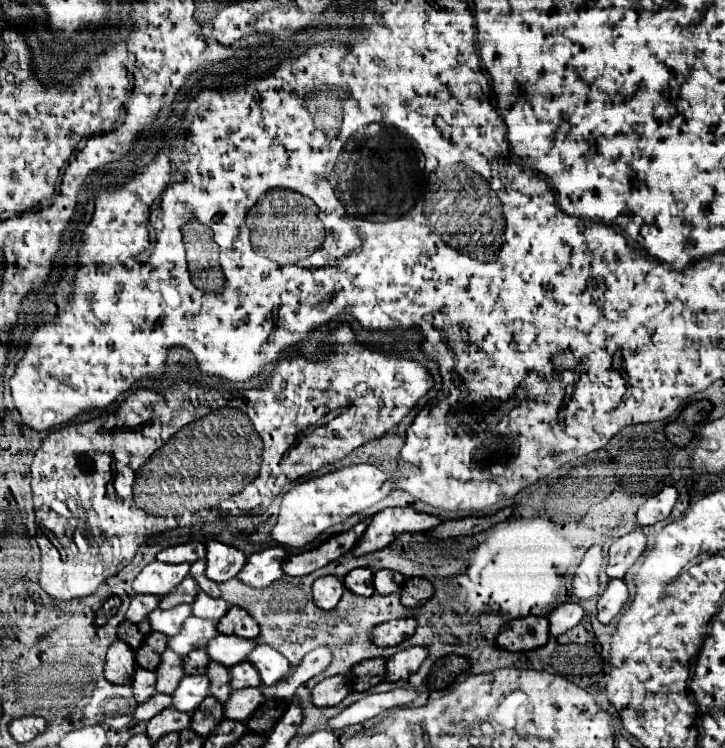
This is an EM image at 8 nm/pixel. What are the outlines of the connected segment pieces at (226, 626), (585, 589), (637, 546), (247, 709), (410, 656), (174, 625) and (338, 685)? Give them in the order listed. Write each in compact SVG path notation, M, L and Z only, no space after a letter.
M231 607L223 615L223 619L219 619L217 631L225 633L225 635L237 635L243 639L255 639L259 635L259 625L241 607Z
M591 547L581 565L575 571L575 579L573 579L573 595L577 599L589 599L595 597L599 591L599 577L597 571L603 563L603 555L601 555L601 547Z
M637 529L631 531L627 535L623 535L621 539L617 539L611 547L609 547L609 565L605 569L609 579L623 579L625 571L639 559L639 555L645 549L645 535Z
M247 687L247 689L237 689L233 691L233 695L229 695L225 707L225 719L233 719L233 721L247 721L249 715L253 713L253 709L257 709L257 705L263 701L261 689L257 687Z
M409 647L401 653L395 653L393 657L387 659L387 683L395 683L399 679L409 677L411 673L415 673L421 663L427 659L427 649L425 647Z
M177 605L177 607L167 609L167 611L163 611L163 609L151 611L147 621L149 621L153 631L159 631L159 633L171 637L171 635L177 635L177 631L181 629L183 621L189 615L191 615L191 605Z
M335 675L335 677L327 677L321 683L317 683L311 689L313 705L315 707L335 707L347 697L349 681L351 681L349 675Z

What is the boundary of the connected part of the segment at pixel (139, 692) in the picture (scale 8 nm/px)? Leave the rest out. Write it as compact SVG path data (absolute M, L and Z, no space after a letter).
M137 667L137 671L133 673L133 679L131 679L131 687L133 687L133 695L135 695L137 703L153 697L153 693L155 693L155 673Z

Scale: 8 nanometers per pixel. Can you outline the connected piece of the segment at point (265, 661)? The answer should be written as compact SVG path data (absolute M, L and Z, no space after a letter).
M265 643L257 645L251 651L251 655L249 655L247 661L257 667L263 685L275 685L291 669L289 661L279 651L275 651L273 647L269 647Z

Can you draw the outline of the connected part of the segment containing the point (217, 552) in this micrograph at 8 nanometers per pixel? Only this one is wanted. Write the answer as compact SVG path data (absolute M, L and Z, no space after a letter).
M207 541L207 571L205 575L215 581L215 583L223 583L231 577L235 577L243 565L245 565L245 553L231 547L231 545L225 545L225 543L219 543L219 541Z

